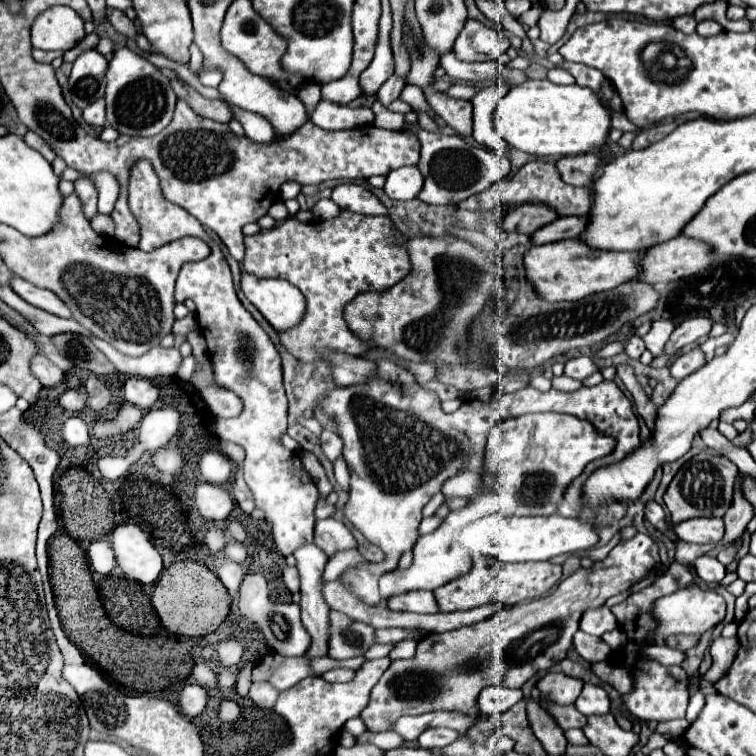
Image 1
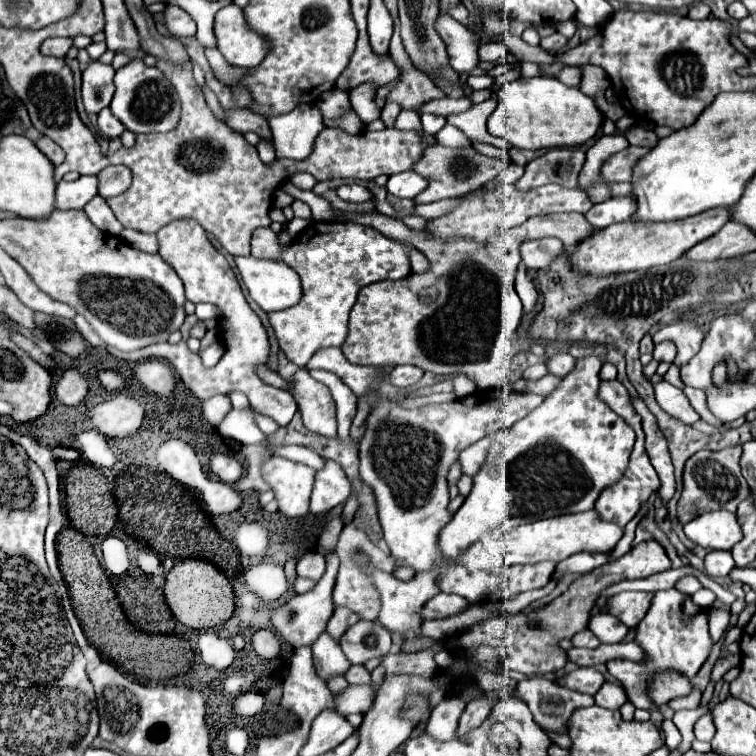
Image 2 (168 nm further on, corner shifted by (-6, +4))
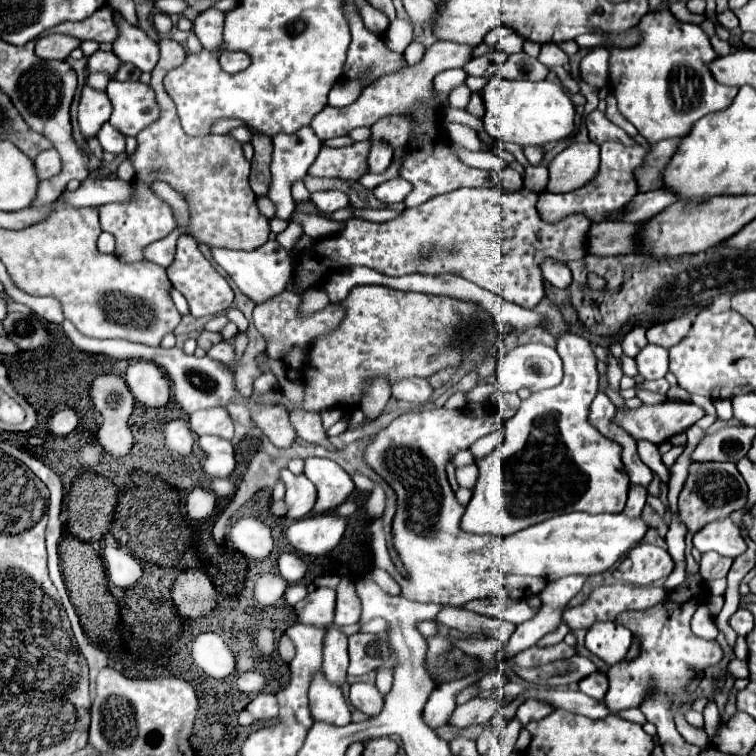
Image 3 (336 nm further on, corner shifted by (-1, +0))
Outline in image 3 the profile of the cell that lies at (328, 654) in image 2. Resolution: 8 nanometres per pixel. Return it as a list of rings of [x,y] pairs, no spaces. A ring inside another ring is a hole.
[[[322,671],[314,673],[310,683],[310,713],[314,719],[322,719],[334,725],[348,725],[350,723],[350,709],[342,695],[342,689],[328,681]]]

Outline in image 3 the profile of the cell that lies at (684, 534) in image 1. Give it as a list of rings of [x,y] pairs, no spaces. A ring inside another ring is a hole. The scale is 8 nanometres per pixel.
[[[718,519],[706,523],[698,533],[694,533],[692,541],[700,553],[716,551],[730,559],[746,551],[746,543],[740,535],[740,529],[730,519]]]

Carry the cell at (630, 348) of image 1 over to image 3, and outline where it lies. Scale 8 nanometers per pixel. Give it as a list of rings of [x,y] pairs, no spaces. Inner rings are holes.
[[[642,327],[632,329],[632,331],[624,337],[624,341],[622,341],[624,355],[628,355],[628,357],[636,357],[638,351],[642,351],[646,345],[648,345],[648,341],[646,341],[646,337],[644,337],[644,329],[642,329]]]

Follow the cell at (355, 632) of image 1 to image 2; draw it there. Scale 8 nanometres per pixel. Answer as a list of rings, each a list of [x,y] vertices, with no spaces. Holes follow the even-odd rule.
[[[357,621],[343,635],[341,649],[351,665],[363,665],[373,657],[385,657],[389,653],[391,635],[377,621]]]

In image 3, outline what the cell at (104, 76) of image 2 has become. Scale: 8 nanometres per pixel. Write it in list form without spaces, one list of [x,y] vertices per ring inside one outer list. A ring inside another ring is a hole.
[[[90,85],[82,87],[80,93],[80,105],[78,105],[78,123],[84,133],[84,137],[94,137],[98,133],[98,127],[110,119],[110,99],[104,91],[92,89]]]

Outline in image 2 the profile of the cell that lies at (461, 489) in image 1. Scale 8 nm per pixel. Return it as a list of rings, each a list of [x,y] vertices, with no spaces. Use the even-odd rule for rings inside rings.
[[[481,439],[481,441],[473,443],[471,447],[467,447],[467,449],[459,455],[459,461],[461,461],[461,465],[463,465],[463,473],[465,473],[465,475],[471,475],[471,477],[473,477],[473,475],[481,469],[481,465],[483,465],[483,461],[485,461],[485,457],[487,457],[489,447],[491,447],[491,439]]]

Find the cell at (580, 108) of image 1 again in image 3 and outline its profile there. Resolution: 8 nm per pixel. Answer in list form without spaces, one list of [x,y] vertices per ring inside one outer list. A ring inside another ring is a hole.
[[[494,75],[482,91],[485,114],[482,118],[484,131],[493,139],[528,145],[546,145],[564,141],[574,133],[576,109],[562,85],[552,81],[508,81]]]

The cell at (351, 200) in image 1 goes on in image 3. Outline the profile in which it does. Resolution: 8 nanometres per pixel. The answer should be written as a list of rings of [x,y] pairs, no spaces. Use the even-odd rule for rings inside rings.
[[[318,191],[318,193],[310,195],[310,199],[324,213],[334,213],[336,209],[350,205],[348,195],[342,193],[342,191]]]

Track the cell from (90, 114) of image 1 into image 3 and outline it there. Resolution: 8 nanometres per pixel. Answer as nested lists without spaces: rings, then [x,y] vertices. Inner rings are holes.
[[[110,123],[102,125],[102,129],[98,131],[98,141],[100,141],[102,149],[112,155],[124,151],[124,135],[118,133]]]

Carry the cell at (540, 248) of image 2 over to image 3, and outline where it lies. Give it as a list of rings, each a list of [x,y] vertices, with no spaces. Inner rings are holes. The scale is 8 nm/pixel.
[[[546,259],[542,263],[542,275],[544,275],[544,279],[548,279],[558,289],[566,289],[572,281],[568,265],[562,261],[554,261],[554,259]]]

